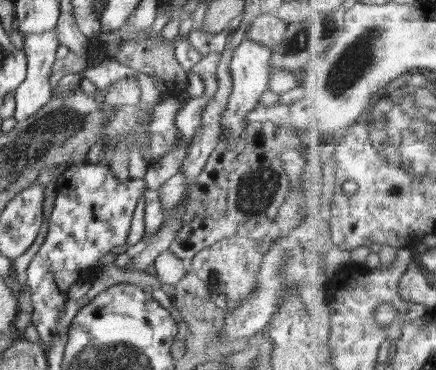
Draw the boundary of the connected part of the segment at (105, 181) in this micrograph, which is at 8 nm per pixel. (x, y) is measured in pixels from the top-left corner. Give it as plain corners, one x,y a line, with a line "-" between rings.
101,163
68,165
59,177
49,231
29,265
26,278
31,287
31,325
35,325
45,353
51,351
60,337
56,326
69,299
69,288
77,280
91,278
99,260
111,249
126,243
137,203
146,190
144,179
120,182
111,169

